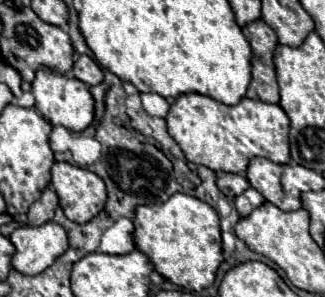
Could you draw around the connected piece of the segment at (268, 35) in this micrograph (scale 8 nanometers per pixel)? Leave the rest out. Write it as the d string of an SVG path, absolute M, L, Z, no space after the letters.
M255 20L243 26L243 34L247 36L253 48L253 80L247 90L247 98L261 100L269 104L279 104L279 86L277 72L273 64L273 52L279 44L277 34L263 20Z

